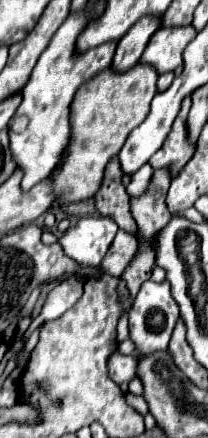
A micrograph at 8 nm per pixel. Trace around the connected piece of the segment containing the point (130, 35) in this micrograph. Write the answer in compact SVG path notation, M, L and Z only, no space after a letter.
M162 16L160 20L140 20L140 24L134 24L126 32L126 36L118 42L118 48L112 60L112 68L116 72L124 72L132 68L132 64L140 60L140 52L144 52L144 48L148 46L152 32L156 32L156 28L160 26L162 26Z

